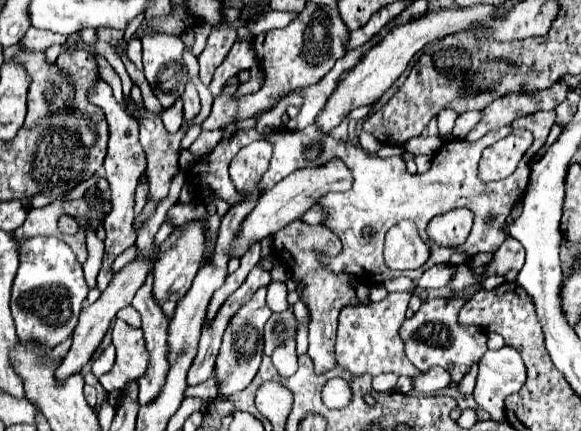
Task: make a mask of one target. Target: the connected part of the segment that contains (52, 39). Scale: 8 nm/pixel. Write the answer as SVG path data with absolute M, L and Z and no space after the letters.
M30 27L20 43L32 51L42 51L42 49L48 49L52 43L60 43L60 45L66 43L66 37L52 33L52 31L42 31L42 29Z

